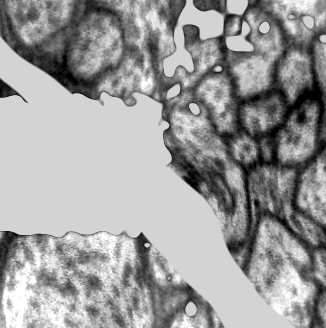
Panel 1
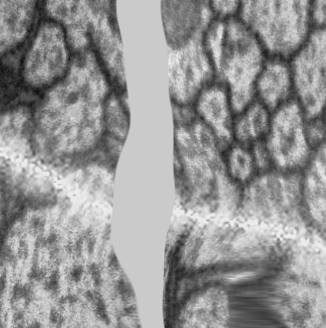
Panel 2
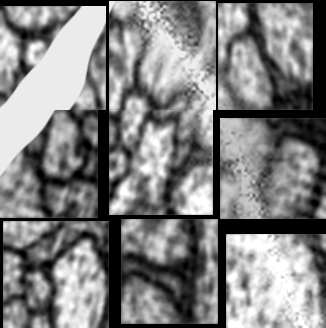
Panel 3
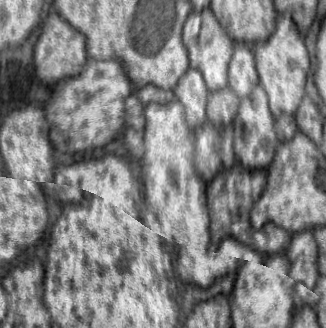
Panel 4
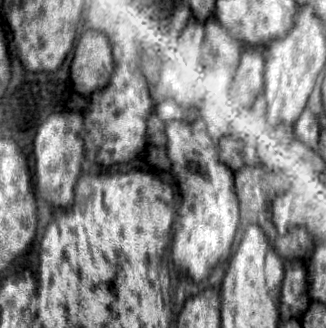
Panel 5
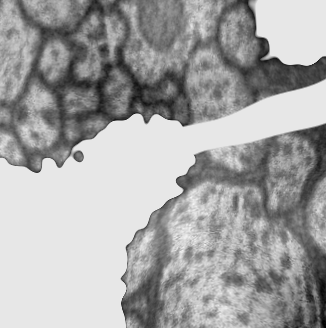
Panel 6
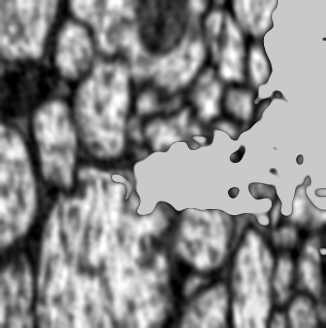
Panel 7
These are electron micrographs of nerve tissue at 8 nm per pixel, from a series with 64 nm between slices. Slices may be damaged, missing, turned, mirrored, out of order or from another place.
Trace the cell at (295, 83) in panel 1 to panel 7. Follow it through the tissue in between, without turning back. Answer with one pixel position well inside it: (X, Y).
(261, 75)

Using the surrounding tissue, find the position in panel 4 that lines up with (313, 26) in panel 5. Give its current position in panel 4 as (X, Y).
(291, 30)

